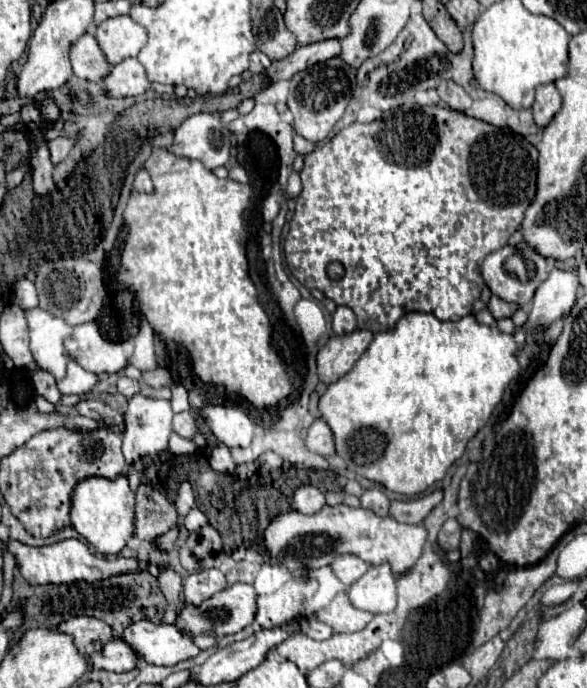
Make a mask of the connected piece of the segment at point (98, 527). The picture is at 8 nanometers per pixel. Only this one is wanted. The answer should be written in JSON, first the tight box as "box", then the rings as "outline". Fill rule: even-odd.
{"box":[71,476,135,554],"outline":[[[89,476],[77,482],[71,496],[71,526],[87,538],[101,554],[117,554],[133,536],[135,528],[135,494],[129,488],[127,476],[107,480],[103,476]]]}

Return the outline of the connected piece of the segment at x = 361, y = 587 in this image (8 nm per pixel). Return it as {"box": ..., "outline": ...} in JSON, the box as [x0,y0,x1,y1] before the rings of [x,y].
{"box":[347,564,397,614],"outline":[[[389,564],[369,566],[369,570],[349,586],[347,596],[349,602],[359,610],[367,610],[371,614],[393,612],[397,606],[397,594],[395,576]]]}

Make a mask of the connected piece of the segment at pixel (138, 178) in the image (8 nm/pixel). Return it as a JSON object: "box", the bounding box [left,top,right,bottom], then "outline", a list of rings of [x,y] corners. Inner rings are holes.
{"box":[135,170,153,194],"outline":[[[145,170],[135,174],[135,190],[137,192],[145,192],[145,194],[153,192],[153,182],[151,182],[151,178],[149,178],[149,174]]]}

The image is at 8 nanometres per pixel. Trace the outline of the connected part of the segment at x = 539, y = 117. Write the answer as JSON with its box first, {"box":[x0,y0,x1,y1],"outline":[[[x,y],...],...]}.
{"box":[531,84,561,128],"outline":[[[545,84],[537,88],[531,110],[533,110],[533,120],[539,128],[545,128],[553,120],[553,116],[561,110],[561,96],[555,84]]]}

